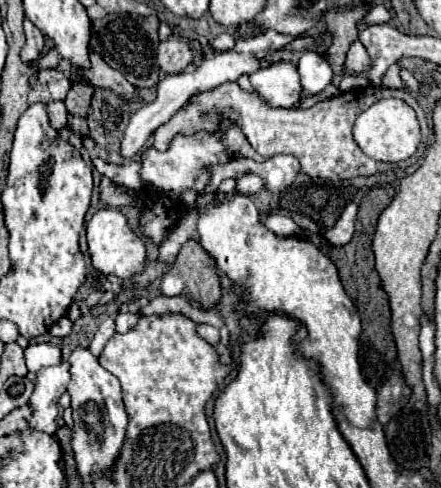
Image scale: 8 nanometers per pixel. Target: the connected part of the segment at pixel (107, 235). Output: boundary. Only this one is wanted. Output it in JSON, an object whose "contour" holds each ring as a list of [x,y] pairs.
{"contour":[[[103,208],[93,214],[93,218],[87,222],[87,244],[89,244],[93,266],[105,276],[117,276],[117,278],[129,280],[131,276],[145,272],[145,264],[147,264],[145,242],[129,226],[127,216],[117,208]]]}

